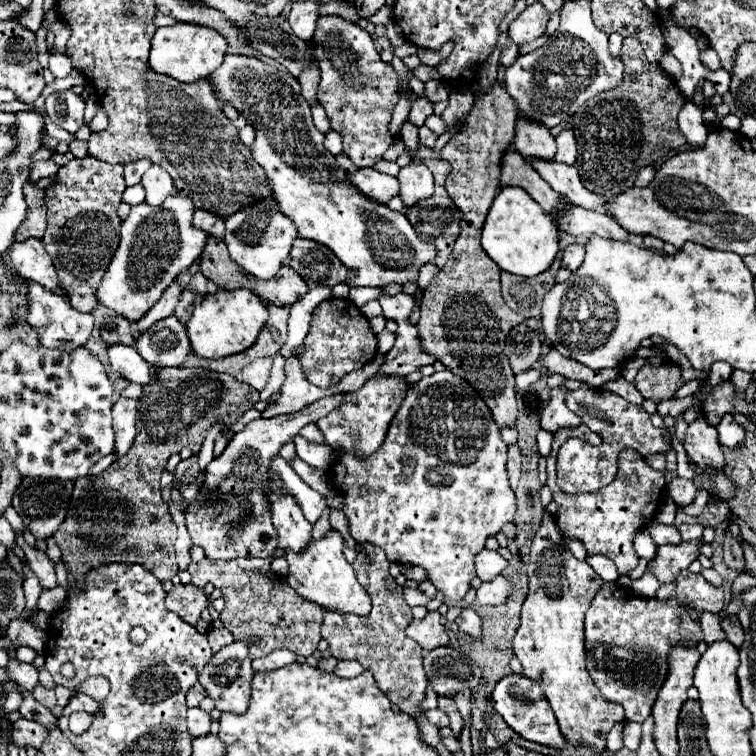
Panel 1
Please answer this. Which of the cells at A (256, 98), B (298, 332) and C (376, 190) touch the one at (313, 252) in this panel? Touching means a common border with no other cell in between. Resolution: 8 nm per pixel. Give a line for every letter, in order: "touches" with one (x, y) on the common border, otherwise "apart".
A: touches (323, 245)
B: touches (322, 286)
C: apart

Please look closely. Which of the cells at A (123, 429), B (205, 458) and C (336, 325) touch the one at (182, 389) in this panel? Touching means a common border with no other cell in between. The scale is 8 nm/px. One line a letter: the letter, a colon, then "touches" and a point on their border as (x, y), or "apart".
A: touches (136, 430)
B: touches (207, 432)
C: apart

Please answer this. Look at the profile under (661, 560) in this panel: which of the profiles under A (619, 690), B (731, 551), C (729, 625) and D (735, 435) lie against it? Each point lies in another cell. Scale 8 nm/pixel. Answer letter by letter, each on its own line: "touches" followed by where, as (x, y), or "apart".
A: touches (678, 573)
B: apart
C: apart
D: apart

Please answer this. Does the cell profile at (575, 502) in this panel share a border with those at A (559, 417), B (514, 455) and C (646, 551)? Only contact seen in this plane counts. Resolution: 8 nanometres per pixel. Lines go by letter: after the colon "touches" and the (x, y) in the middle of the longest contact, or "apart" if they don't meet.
A: touches (567, 428)
B: apart
C: touches (632, 541)

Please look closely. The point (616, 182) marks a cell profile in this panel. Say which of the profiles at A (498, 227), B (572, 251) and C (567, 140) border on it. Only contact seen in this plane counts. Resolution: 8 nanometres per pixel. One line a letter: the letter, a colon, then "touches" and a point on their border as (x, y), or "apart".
A: apart
B: apart
C: touches (576, 145)

